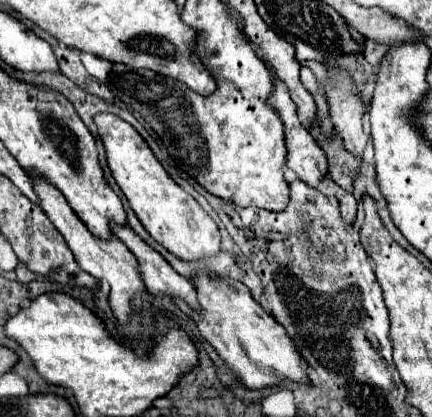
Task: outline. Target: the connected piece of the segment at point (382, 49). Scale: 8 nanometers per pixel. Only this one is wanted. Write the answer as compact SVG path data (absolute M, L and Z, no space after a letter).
M366 41L366 45L364 45L364 57L366 57L366 61L368 61L372 67L378 67L378 65L380 65L382 57L386 55L386 51L388 51L388 47L382 45L382 43Z

